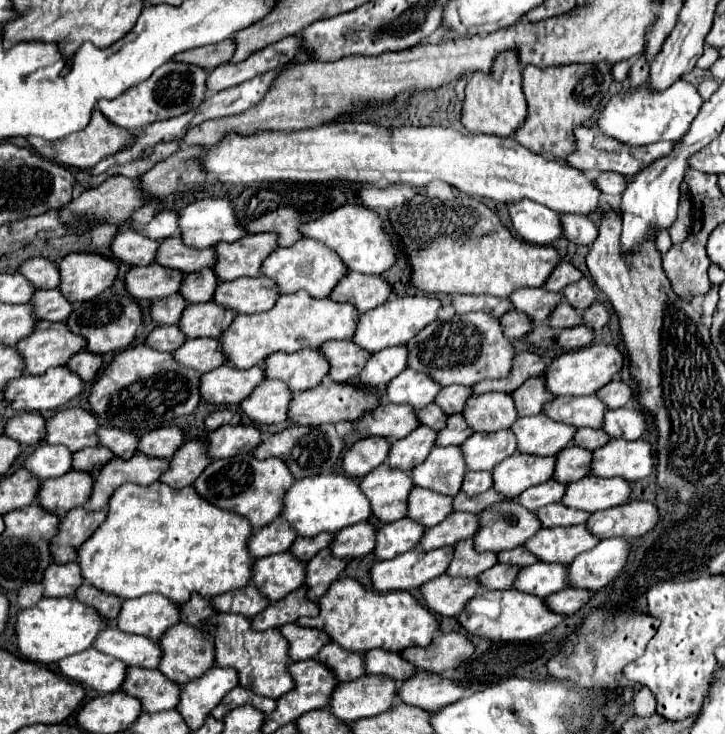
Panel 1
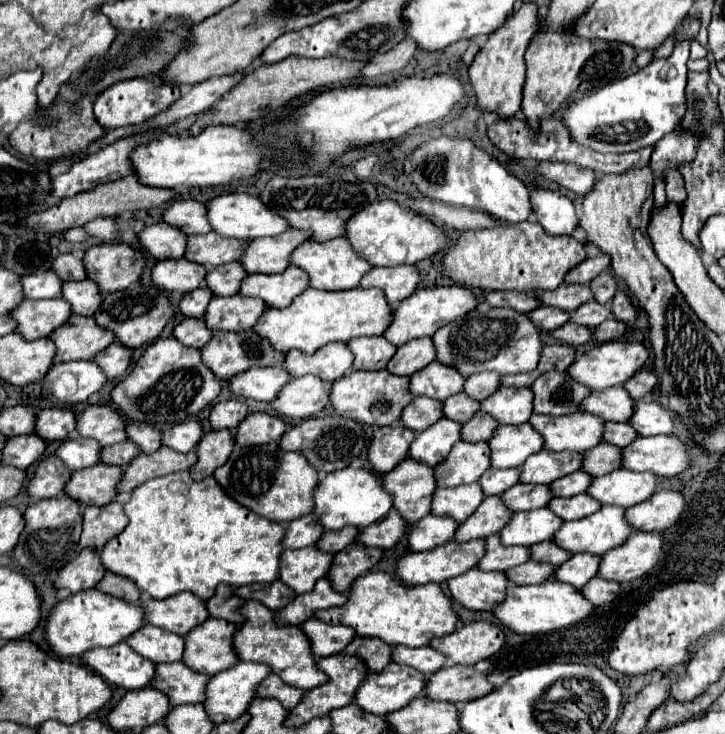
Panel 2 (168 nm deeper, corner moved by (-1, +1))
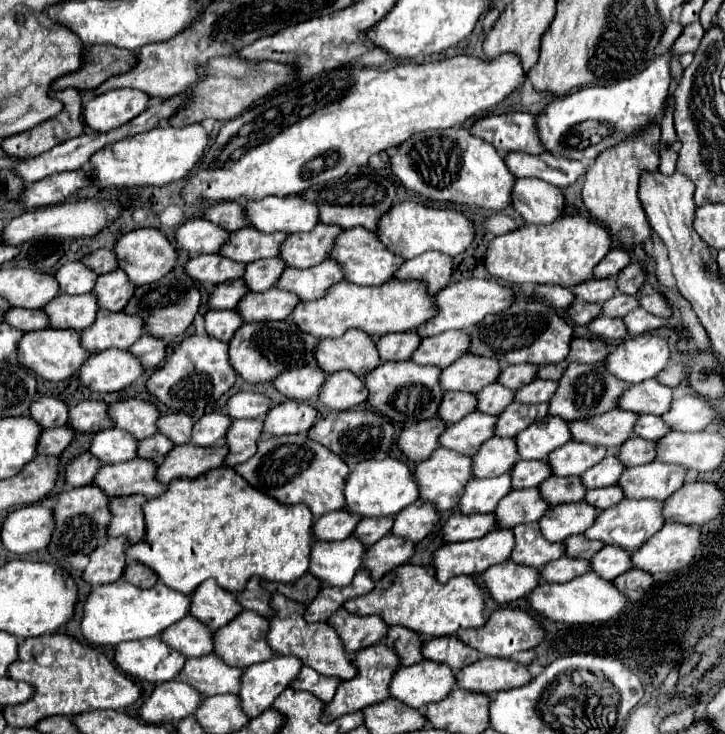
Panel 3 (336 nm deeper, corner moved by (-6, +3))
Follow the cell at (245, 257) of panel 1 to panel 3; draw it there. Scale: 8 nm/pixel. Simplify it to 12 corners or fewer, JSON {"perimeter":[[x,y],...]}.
{"perimeter":[[318,224],[290,234],[280,258],[310,268],[334,248],[340,226]]}

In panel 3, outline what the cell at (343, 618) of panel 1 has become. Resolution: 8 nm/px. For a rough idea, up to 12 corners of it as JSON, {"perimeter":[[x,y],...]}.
{"perimeter":[[404,564],[348,600],[358,616],[422,636],[480,628],[484,594],[472,576],[436,580]]}

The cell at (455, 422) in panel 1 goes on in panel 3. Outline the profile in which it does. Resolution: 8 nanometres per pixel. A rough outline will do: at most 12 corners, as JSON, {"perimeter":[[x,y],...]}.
{"perimeter":[[514,402],[498,416],[496,434],[514,438],[548,414],[548,404]]}

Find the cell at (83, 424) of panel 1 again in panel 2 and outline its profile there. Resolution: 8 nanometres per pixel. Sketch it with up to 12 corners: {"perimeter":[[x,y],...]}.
{"perimeter":[[111,406],[77,414],[77,434],[111,446],[125,424]]}

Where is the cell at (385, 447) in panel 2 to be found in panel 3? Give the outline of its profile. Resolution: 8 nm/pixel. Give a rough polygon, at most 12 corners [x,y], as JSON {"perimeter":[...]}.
{"perimeter":[[440,418],[402,430],[398,448],[422,462],[440,446],[448,424]]}

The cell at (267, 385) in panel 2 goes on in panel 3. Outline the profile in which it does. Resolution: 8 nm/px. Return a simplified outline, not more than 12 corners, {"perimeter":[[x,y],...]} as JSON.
{"perimeter":[[318,366],[288,370],[274,386],[292,400],[314,400],[326,382]]}

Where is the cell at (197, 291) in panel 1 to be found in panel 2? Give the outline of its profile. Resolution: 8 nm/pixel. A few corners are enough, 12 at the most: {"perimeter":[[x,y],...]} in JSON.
{"perimeter":[[239,262],[213,268],[205,286],[215,296],[233,296],[245,270]]}

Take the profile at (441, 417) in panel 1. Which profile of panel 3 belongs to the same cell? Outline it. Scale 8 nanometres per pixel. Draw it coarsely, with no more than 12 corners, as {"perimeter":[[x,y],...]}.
{"perimeter":[[494,382],[478,394],[478,410],[500,414],[514,390]]}

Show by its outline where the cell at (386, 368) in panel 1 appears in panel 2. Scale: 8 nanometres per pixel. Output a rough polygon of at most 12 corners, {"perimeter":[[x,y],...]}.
{"perimeter":[[431,338],[397,348],[387,370],[409,376],[435,360]]}

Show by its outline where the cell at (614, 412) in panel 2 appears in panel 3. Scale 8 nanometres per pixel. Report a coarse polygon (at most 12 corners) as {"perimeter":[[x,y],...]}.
{"perimeter":[[656,378],[628,386],[620,408],[664,414],[672,388]]}

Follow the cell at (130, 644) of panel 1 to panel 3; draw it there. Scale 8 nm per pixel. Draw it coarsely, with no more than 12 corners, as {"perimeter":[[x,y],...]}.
{"perimeter":[[196,616],[164,630],[162,640],[184,656],[214,650],[214,632]]}

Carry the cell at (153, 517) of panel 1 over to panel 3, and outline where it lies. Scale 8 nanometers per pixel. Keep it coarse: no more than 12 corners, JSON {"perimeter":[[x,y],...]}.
{"perimeter":[[234,468],[144,504],[128,558],[192,594],[308,572],[314,516]]}

